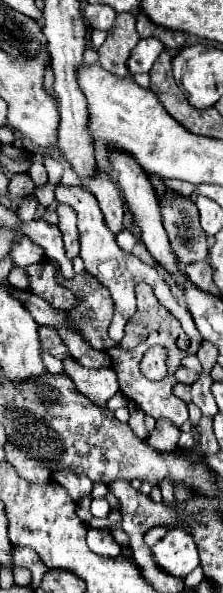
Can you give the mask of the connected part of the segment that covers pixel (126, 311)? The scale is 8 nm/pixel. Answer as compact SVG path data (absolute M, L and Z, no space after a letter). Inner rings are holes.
M57 185L55 187L55 199L59 203L67 203L75 209L77 213L77 227L79 227L79 241L81 241L81 253L79 257L85 261L85 271L89 271L93 277L97 277L111 293L113 303L115 303L115 315L109 327L109 337L113 341L121 341L123 339L123 327L133 319L133 315L137 313L137 299L135 299L135 285L145 281L147 285L153 287L157 297L163 299L171 299L175 297L171 287L165 283L165 279L161 277L159 269L155 265L143 263L139 257L135 257L133 253L127 253L123 249L119 249L115 235L111 235L111 231L107 231L107 223L103 223L103 213L99 211L99 203L95 203L95 197L85 191L83 187L65 187L65 185Z

